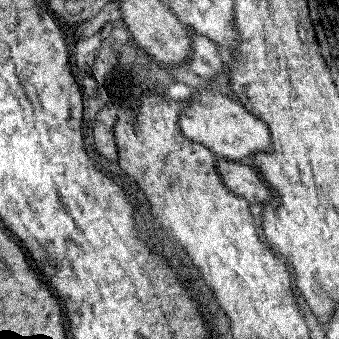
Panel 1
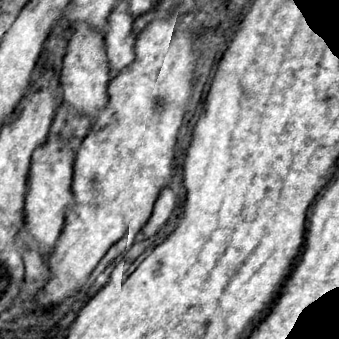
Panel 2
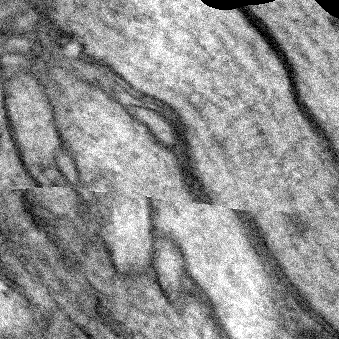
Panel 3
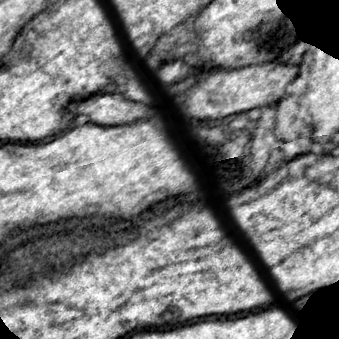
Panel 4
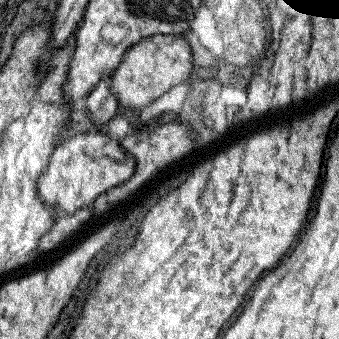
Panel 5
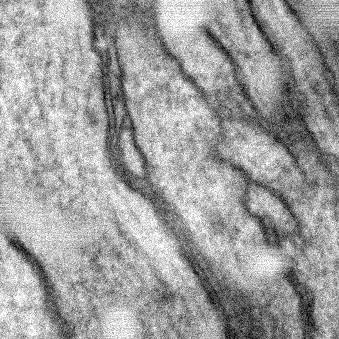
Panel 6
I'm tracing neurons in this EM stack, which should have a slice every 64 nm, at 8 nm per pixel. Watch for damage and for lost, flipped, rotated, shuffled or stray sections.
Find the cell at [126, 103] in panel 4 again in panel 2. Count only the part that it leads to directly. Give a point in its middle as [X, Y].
[121, 36]

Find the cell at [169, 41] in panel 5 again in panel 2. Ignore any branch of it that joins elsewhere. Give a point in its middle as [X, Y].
[50, 198]

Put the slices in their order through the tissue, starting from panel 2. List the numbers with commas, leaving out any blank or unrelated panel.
2, 6, 3, 5, 1, 4

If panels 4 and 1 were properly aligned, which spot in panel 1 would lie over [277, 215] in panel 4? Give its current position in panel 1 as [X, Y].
[32, 80]

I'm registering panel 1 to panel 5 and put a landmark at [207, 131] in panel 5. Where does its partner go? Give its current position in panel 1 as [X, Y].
[113, 84]

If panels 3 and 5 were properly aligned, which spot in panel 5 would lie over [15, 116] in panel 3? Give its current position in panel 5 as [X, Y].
[138, 54]

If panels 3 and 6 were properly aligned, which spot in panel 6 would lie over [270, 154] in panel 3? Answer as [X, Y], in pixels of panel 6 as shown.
[100, 266]

